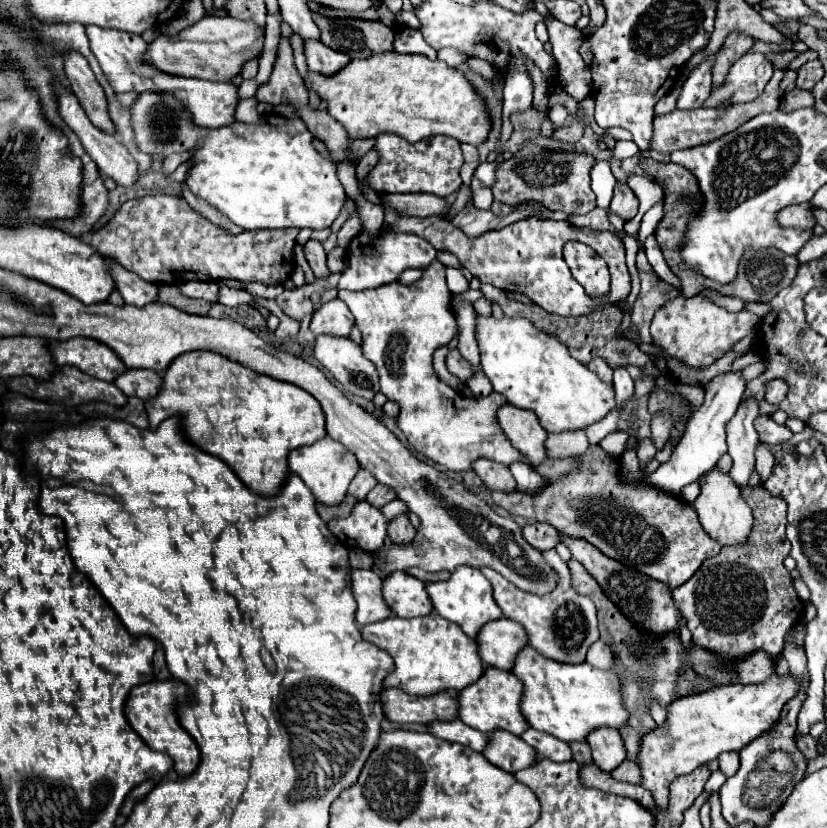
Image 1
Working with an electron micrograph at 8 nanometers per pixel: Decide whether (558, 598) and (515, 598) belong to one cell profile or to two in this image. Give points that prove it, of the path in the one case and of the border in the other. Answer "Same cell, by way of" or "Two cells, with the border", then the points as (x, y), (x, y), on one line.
Same cell, by way of (519, 602)

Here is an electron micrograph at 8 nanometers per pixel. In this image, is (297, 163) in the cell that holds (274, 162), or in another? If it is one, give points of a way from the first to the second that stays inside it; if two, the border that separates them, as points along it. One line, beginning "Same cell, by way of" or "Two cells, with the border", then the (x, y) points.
Same cell, by way of (286, 159)

